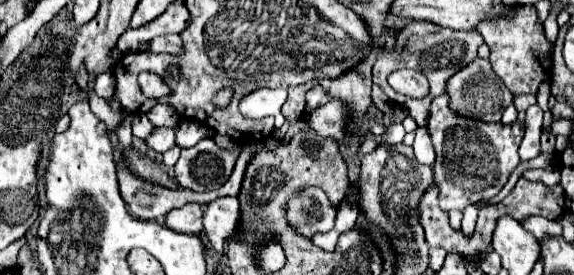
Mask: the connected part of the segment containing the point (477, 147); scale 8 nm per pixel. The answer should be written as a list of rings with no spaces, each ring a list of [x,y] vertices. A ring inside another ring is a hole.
[[[442,94],[432,102],[428,132],[436,148],[436,162],[432,166],[434,180],[440,186],[440,208],[464,210],[470,204],[492,200],[508,182],[510,172],[520,164],[518,146],[524,138],[524,124],[486,124],[452,114],[448,96]]]

